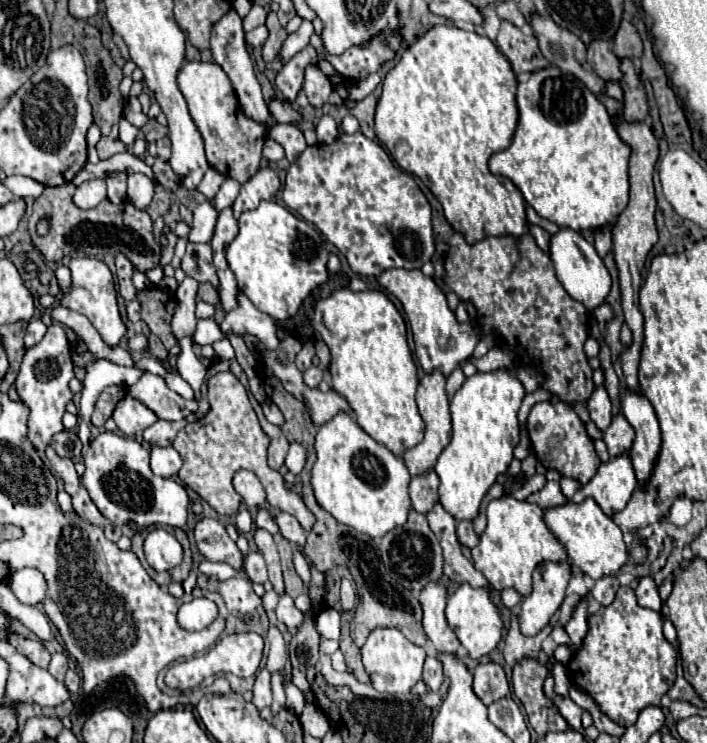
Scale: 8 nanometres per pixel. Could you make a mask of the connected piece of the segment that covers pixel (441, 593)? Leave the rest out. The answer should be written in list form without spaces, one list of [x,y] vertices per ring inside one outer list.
[[[428,582],[420,590],[420,604],[424,612],[424,632],[428,640],[436,646],[440,652],[458,652],[458,638],[450,630],[444,610],[446,610],[446,588],[440,582]]]

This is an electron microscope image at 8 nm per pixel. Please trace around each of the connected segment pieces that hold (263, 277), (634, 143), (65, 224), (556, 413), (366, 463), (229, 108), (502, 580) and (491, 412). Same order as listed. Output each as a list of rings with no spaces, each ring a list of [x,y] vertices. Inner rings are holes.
[[[260,202],[256,210],[248,210],[238,218],[240,232],[234,238],[234,242],[228,246],[226,258],[228,264],[238,280],[238,288],[250,298],[250,302],[264,314],[268,314],[274,320],[286,320],[292,318],[302,302],[310,296],[314,288],[324,284],[328,280],[326,262],[330,256],[328,244],[324,236],[318,232],[318,228],[312,222],[306,222],[302,218],[296,218],[290,210],[276,202]]]
[[[620,120],[618,124],[618,134],[624,144],[632,148],[630,154],[630,202],[626,210],[618,216],[614,224],[614,258],[618,266],[618,276],[620,276],[620,296],[622,296],[622,312],[628,328],[632,330],[632,344],[620,354],[620,380],[622,384],[634,392],[640,394],[638,386],[638,362],[640,362],[640,352],[642,352],[642,342],[644,342],[644,316],[638,306],[638,292],[642,286],[642,268],[646,266],[648,252],[652,246],[658,242],[658,232],[656,232],[656,222],[654,222],[654,212],[656,212],[656,196],[654,196],[654,184],[652,176],[656,170],[656,160],[658,160],[658,142],[652,134],[652,130],[642,124],[634,122],[628,124]]]
[[[72,182],[58,187],[46,187],[44,192],[36,198],[32,206],[32,216],[28,220],[28,232],[32,244],[44,254],[48,264],[60,264],[66,256],[90,256],[100,258],[104,254],[124,254],[136,270],[144,272],[154,268],[160,262],[162,248],[152,232],[152,218],[146,210],[138,210],[130,200],[116,206],[110,200],[104,200],[92,210],[80,210],[72,204],[72,196],[76,186]],[[40,218],[50,220],[50,232],[40,238],[36,234],[36,222]]]
[[[558,400],[538,402],[538,404],[534,404],[534,408],[528,416],[528,426],[526,428],[528,428],[532,448],[538,456],[538,460],[542,462],[542,466],[558,470],[564,478],[572,478],[580,486],[588,484],[590,478],[598,472],[602,462],[600,462],[600,458],[594,450],[594,442],[586,434],[584,422],[580,420],[580,416],[572,408],[564,406]]]
[[[338,412],[332,420],[322,424],[316,430],[314,440],[316,450],[316,462],[312,466],[312,486],[314,494],[318,494],[318,504],[330,512],[338,522],[352,526],[354,530],[360,530],[362,534],[368,534],[372,538],[384,536],[388,530],[402,526],[406,522],[408,510],[410,510],[410,496],[408,496],[408,482],[410,472],[402,458],[394,456],[388,448],[374,442],[354,420],[348,412]]]
[[[184,62],[178,74],[178,86],[188,102],[192,120],[204,136],[206,158],[210,166],[220,174],[234,178],[240,184],[246,184],[258,172],[262,160],[262,146],[268,136],[268,126],[244,114],[230,78],[214,62]]]
[[[514,498],[492,500],[486,508],[488,526],[480,536],[480,544],[472,550],[474,566],[480,570],[492,588],[502,592],[504,588],[518,590],[524,598],[532,592],[532,572],[544,562],[566,562],[566,546],[548,530],[544,510],[538,504],[520,502]]]
[[[506,368],[488,372],[488,374],[476,374],[466,378],[464,386],[454,394],[450,400],[450,412],[452,412],[452,440],[438,456],[438,462],[434,466],[436,474],[440,476],[440,504],[446,512],[450,512],[456,520],[476,520],[480,504],[496,478],[504,474],[514,458],[514,448],[520,444],[520,426],[518,426],[518,410],[524,398],[524,386],[520,380],[512,378]]]

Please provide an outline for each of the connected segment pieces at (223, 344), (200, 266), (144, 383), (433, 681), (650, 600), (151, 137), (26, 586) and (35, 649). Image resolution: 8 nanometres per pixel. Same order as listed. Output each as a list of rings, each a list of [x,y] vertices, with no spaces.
[[[222,338],[222,340],[214,342],[212,348],[214,348],[218,360],[230,360],[230,358],[234,358],[234,350],[232,350],[232,344],[230,344],[228,338]]]
[[[188,242],[186,254],[182,258],[182,270],[186,272],[186,276],[190,276],[198,282],[212,282],[214,286],[218,286],[216,270],[214,270],[214,264],[212,264],[210,244],[200,246],[200,244]]]
[[[144,372],[140,380],[128,388],[128,394],[146,404],[162,420],[182,420],[198,409],[196,400],[184,400],[172,392],[162,376]]]
[[[426,658],[426,662],[424,662],[424,682],[432,690],[438,690],[442,686],[442,682],[444,682],[442,666],[436,658]]]
[[[640,576],[638,578],[638,588],[636,588],[636,596],[638,596],[638,604],[644,608],[650,608],[654,612],[660,612],[662,608],[662,600],[658,596],[658,586],[654,584],[654,580],[650,576]]]
[[[148,120],[148,124],[142,126],[142,134],[144,134],[146,142],[154,142],[154,140],[164,138],[168,134],[168,128],[160,126],[156,120]]]
[[[24,568],[14,574],[10,574],[10,590],[22,604],[36,606],[46,596],[46,586],[42,586],[42,576],[38,570]]]
[[[8,632],[8,640],[24,656],[28,656],[36,666],[48,668],[48,664],[50,664],[50,652],[44,648],[44,644],[40,644],[40,640],[30,640],[30,638],[26,638],[26,636],[18,634],[18,632]]]

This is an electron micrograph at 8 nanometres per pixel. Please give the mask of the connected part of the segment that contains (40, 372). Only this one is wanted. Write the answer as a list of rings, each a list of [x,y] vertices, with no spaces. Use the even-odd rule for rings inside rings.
[[[54,324],[48,328],[46,338],[24,354],[24,360],[16,378],[18,396],[22,402],[30,406],[28,438],[40,454],[50,446],[54,434],[64,430],[62,416],[66,412],[66,404],[74,400],[74,394],[68,388],[68,382],[72,378],[74,378],[74,364],[70,356],[70,342],[66,338],[64,328],[60,324]]]

